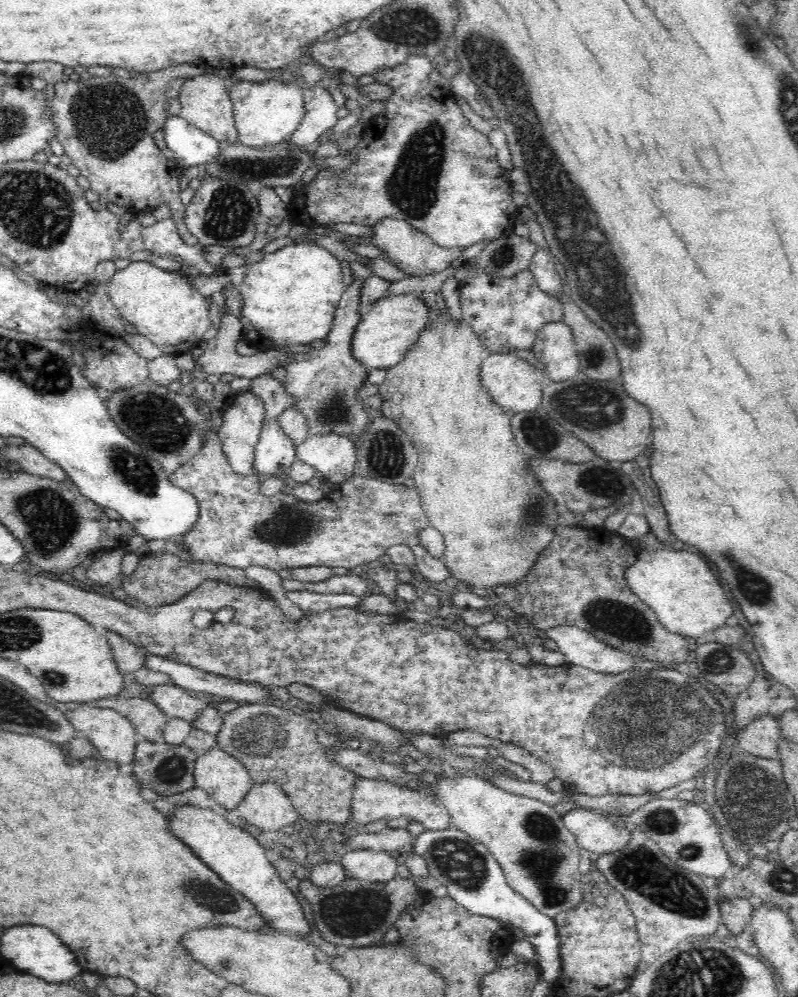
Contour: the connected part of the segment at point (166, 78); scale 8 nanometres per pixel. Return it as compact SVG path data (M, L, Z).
M178 64L162 70L133 74L130 78L112 76L109 80L106 77L89 76L77 83L65 78L54 85L54 97L50 103L53 121L58 127L58 142L74 166L79 168L81 175L88 179L91 190L106 198L108 203L126 207L134 215L154 210L160 204L170 204L170 208L174 208L174 220L178 222L177 229L186 244L196 244L199 240L190 232L184 220L187 205L180 202L179 172L174 168L173 161L156 146L154 132L162 129L171 116L166 110L165 92L168 83L174 79L191 79L204 73L204 67Z

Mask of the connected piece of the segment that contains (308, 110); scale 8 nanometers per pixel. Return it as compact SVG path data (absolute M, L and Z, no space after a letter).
M314 86L305 101L304 118L288 140L288 146L304 149L314 144L338 122L338 109L332 94L326 88Z

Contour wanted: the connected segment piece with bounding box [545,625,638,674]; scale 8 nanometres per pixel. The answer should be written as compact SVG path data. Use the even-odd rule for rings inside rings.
M558 625L545 630L568 663L583 666L597 673L620 674L637 668L636 656L624 652L592 636L576 626Z

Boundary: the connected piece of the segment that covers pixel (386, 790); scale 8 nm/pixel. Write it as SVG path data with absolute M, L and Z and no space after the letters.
M360 777L355 784L352 797L352 825L359 827L377 822L382 818L398 819L407 817L409 821L421 823L426 830L454 830L447 808L440 799L422 789L404 789L388 782Z

